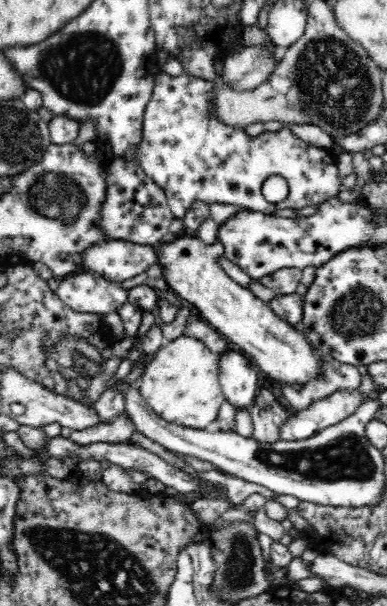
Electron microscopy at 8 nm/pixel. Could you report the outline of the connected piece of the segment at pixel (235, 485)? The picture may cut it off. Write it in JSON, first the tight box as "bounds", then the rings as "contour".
{"bounds":[198,469,278,505],"contour":[[[212,469],[207,472],[199,472],[198,477],[202,481],[207,481],[213,485],[220,484],[227,489],[227,493],[235,505],[243,503],[243,501],[253,493],[259,493],[267,498],[274,497],[278,495],[270,489],[266,489],[263,485],[258,485],[258,483],[250,483],[250,481],[244,481],[244,479],[232,476],[231,474],[226,474],[220,472],[218,469]]]}

